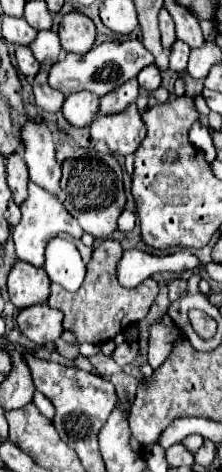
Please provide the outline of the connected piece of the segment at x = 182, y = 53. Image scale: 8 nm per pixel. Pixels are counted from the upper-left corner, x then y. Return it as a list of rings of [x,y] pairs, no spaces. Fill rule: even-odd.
[[[175,41],[169,57],[171,57],[171,63],[169,63],[169,69],[177,71],[177,73],[183,73],[187,69],[187,61],[189,61],[189,45],[185,41]]]

